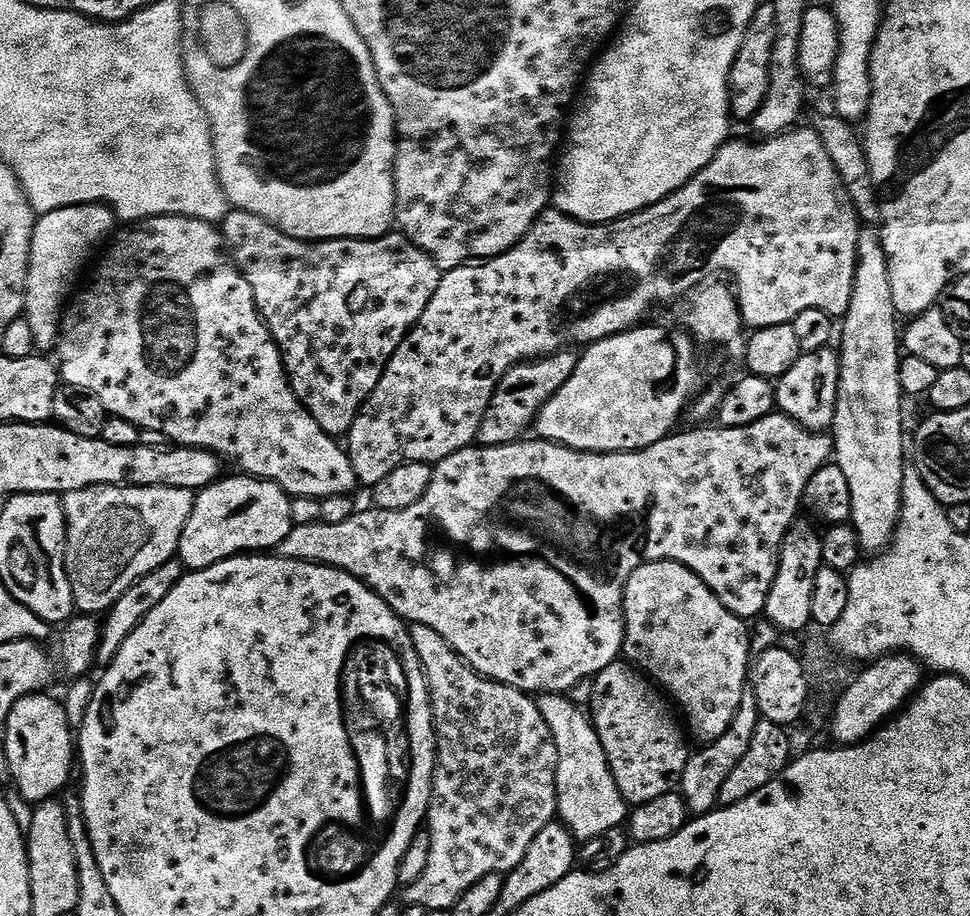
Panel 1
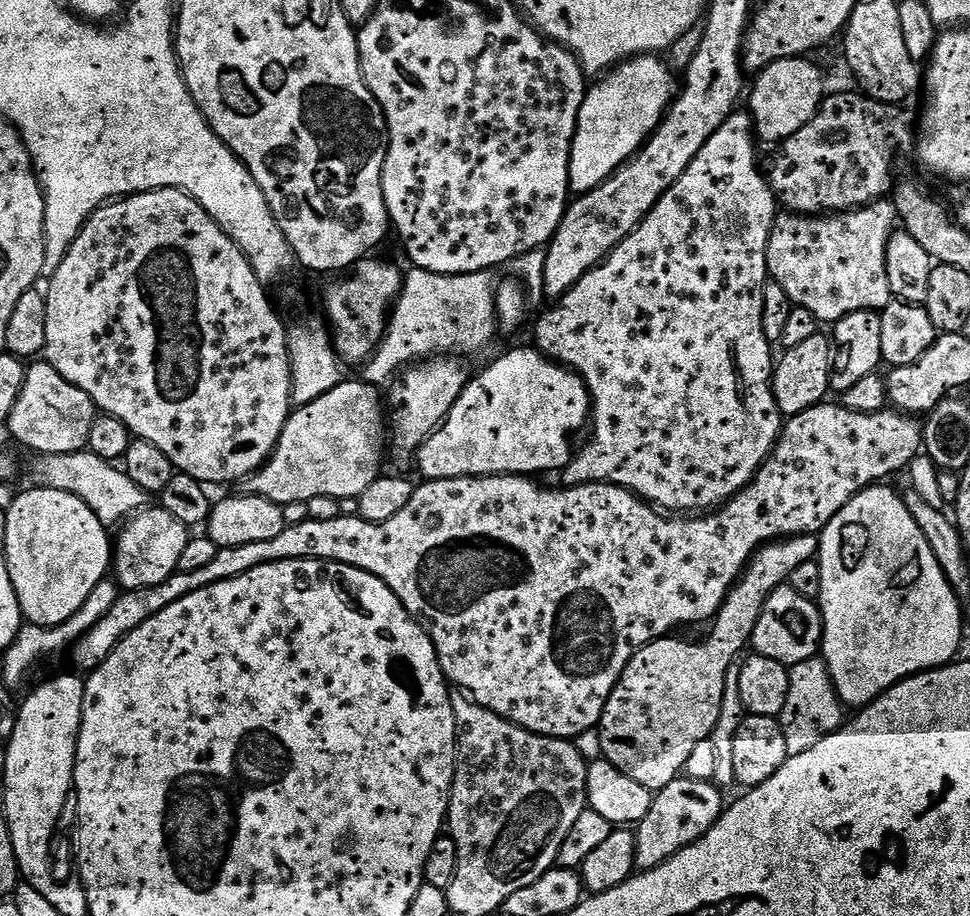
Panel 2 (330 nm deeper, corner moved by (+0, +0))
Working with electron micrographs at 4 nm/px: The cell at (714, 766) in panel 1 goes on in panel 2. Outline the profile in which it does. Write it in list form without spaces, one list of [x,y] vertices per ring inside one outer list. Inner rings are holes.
[[[678,778],[652,797],[646,818],[635,825],[637,869],[657,868],[686,846],[698,842],[718,822],[726,807],[725,793],[706,780]]]

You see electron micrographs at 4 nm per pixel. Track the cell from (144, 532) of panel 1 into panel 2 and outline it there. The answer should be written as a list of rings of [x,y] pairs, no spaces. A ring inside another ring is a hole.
[[[155,507],[136,512],[119,529],[120,537],[115,537],[114,580],[121,589],[156,588],[158,582],[166,582],[178,571],[178,558],[182,558],[182,550],[186,550],[190,539],[189,529],[164,507]]]

